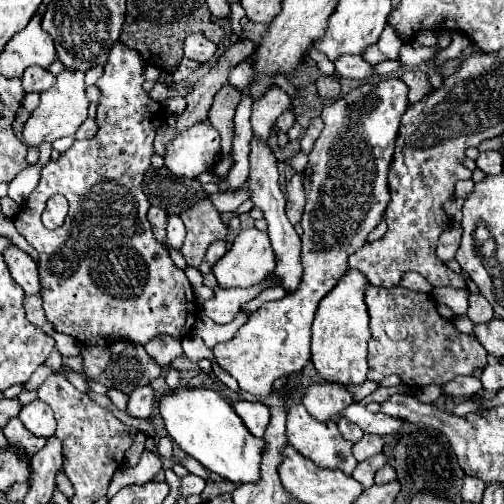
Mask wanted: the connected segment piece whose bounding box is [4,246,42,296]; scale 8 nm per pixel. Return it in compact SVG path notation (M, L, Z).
M10 246L4 250L4 260L10 268L12 278L22 286L26 294L38 294L42 292L40 276L38 276L38 266L36 262L18 246Z

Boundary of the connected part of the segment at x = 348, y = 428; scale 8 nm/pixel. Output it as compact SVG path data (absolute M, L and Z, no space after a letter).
M338 418L336 424L338 424L340 434L342 434L346 440L350 440L350 442L358 442L358 440L362 440L362 436L364 436L362 428L350 424L350 420L342 420L342 418Z

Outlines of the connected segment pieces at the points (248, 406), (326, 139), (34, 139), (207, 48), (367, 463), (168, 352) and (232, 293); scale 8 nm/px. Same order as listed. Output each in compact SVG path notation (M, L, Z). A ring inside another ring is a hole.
M236 402L234 410L254 436L264 436L264 430L270 422L270 414L262 402Z
M382 78L376 84L364 84L346 96L324 106L320 118L324 130L318 136L312 152L308 154L308 164L304 168L304 190L306 208L302 216L302 266L304 276L296 294L284 296L278 302L264 302L256 312L252 312L244 326L234 338L216 344L212 348L214 362L228 372L244 392L266 396L272 390L274 380L304 368L310 360L310 326L318 302L336 286L336 282L350 270L348 258L366 244L366 236L382 222L384 210L390 202L388 194L388 166L394 154L394 142L398 136L400 118L408 108L408 88L398 78Z
M64 70L56 76L56 84L42 92L40 106L30 114L30 118L24 124L22 130L22 142L24 146L40 146L42 142L54 142L62 136L74 136L78 126L88 118L88 98L84 92L84 74L78 70ZM62 88L62 90L60 90Z
M190 34L184 40L184 54L192 60L198 60L202 64L210 62L218 50L218 44L208 40L204 34Z
M378 454L378 456L372 456L370 460L364 460L356 466L356 470L352 472L352 476L364 486L364 488L370 488L374 484L374 472L378 468L382 468L386 464L386 454Z
M160 336L160 338L154 338L150 340L146 346L146 352L148 356L152 356L156 360L158 366L168 366L172 360L176 360L178 356L182 356L182 346L180 346L180 340L176 338L168 338L168 336Z
M260 282L250 288L222 288L214 286L214 296L202 302L202 312L212 318L216 324L226 324L232 322L240 310L240 306L248 300L252 300L256 294L260 294L264 288L272 286L270 282Z

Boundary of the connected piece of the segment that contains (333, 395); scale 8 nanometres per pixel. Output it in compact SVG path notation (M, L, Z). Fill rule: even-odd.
M324 382L308 386L302 404L310 412L310 416L314 416L320 422L326 422L336 420L342 414L342 410L346 410L346 406L358 404L358 400L354 400L354 396L344 386Z

